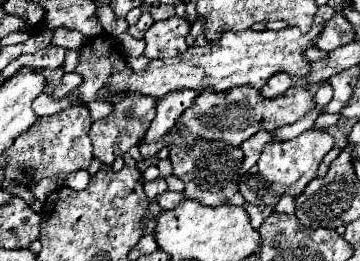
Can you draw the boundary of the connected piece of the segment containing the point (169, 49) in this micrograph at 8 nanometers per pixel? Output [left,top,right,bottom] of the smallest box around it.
[145,16,189,60]

